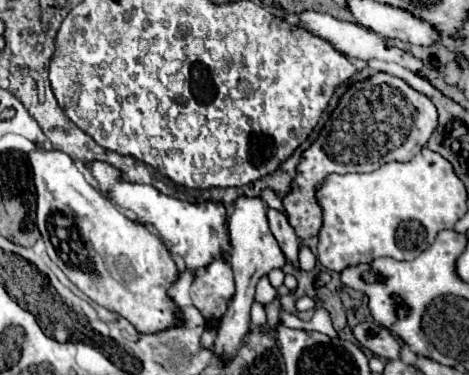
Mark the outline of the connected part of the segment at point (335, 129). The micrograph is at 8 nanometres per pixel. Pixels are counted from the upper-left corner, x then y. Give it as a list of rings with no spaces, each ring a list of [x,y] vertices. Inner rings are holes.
[[[384,74],[382,82],[350,84],[340,100],[340,106],[332,112],[330,122],[322,128],[318,140],[304,150],[296,168],[292,192],[282,200],[296,236],[310,238],[318,234],[322,226],[322,206],[318,204],[316,190],[320,190],[328,174],[374,172],[392,160],[412,160],[436,128],[436,118],[438,114],[432,102],[396,76]]]

